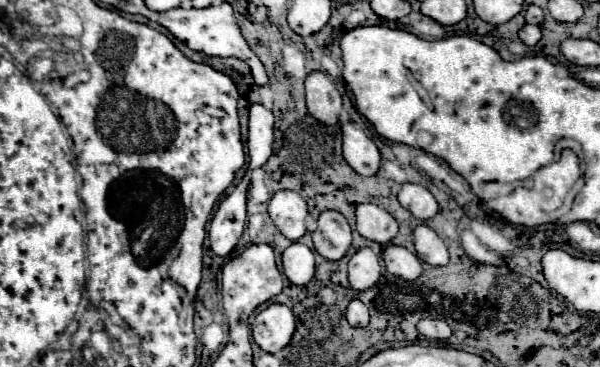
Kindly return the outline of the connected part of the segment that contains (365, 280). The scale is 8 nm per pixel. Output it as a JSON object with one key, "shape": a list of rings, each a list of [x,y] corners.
{"shape":[[[359,248],[351,258],[349,258],[349,284],[351,288],[363,292],[371,286],[381,276],[381,266],[379,266],[379,256],[371,248]]]}

